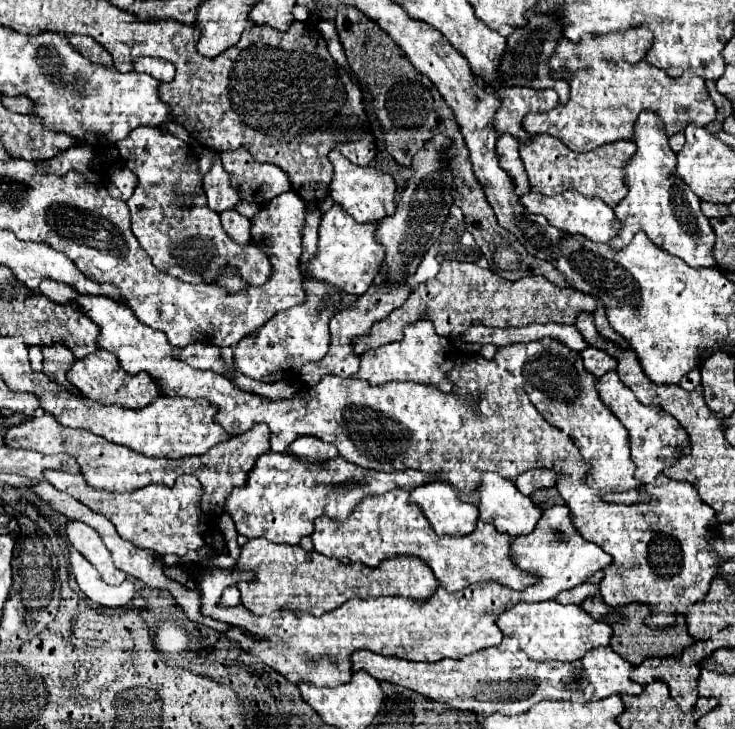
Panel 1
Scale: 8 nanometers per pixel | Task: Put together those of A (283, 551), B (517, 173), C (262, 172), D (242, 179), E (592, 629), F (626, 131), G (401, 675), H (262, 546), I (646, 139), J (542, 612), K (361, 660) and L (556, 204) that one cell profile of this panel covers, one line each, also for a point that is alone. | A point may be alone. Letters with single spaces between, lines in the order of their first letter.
A H
B
C D
E J
F
G K
I
L

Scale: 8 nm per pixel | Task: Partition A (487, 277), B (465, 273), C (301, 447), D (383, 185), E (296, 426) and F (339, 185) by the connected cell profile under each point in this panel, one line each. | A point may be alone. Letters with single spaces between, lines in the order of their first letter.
A B
C
D F
E

